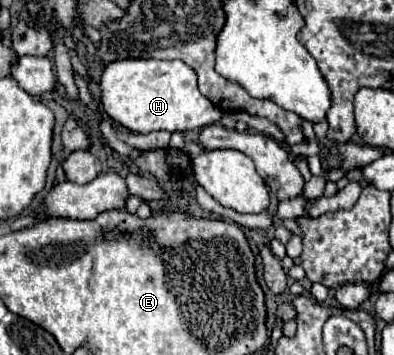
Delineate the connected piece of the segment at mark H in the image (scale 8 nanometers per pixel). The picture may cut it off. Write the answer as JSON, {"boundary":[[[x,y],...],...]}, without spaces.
{"boundary":[[[124,59],[120,63],[110,63],[104,69],[100,89],[104,111],[134,133],[150,133],[160,129],[170,133],[188,131],[218,123],[222,119],[222,111],[198,91],[196,71],[184,61]]]}

